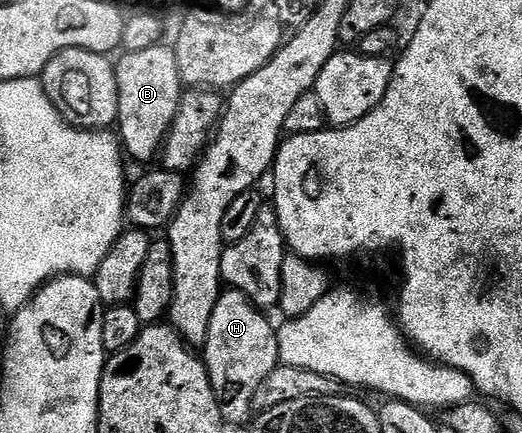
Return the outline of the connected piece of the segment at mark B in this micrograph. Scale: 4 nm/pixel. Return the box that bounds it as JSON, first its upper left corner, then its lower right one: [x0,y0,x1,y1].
[115,43,183,161]

